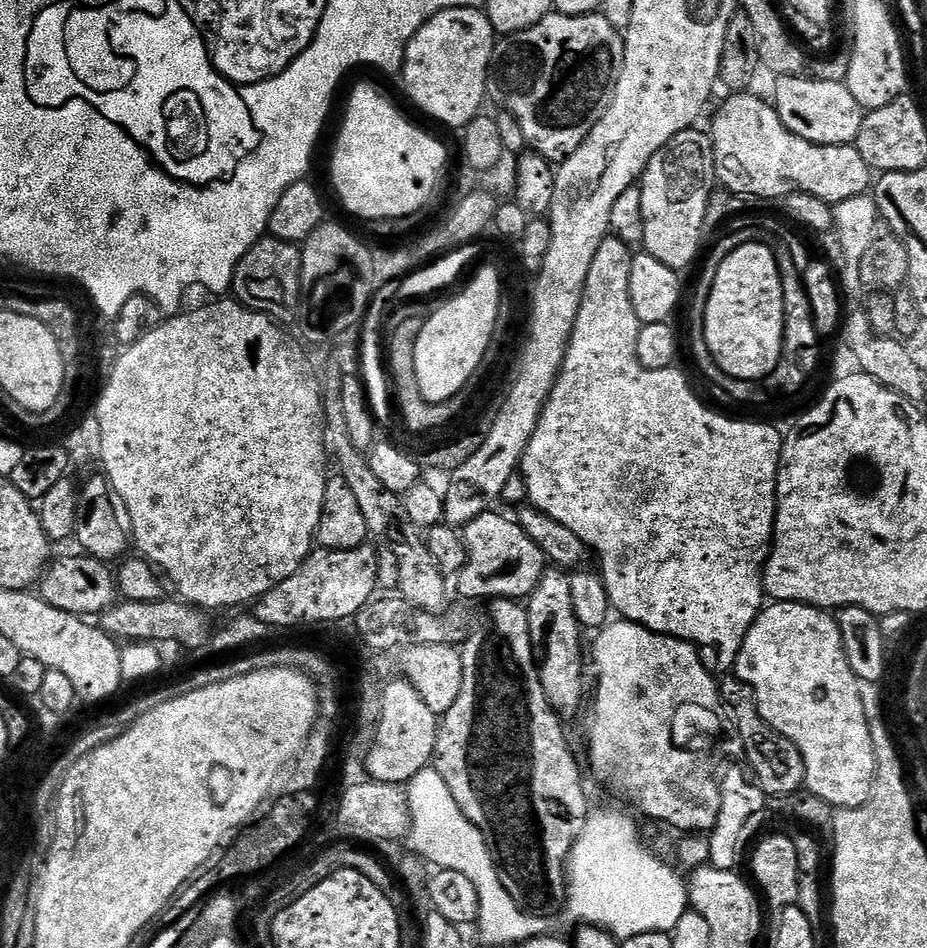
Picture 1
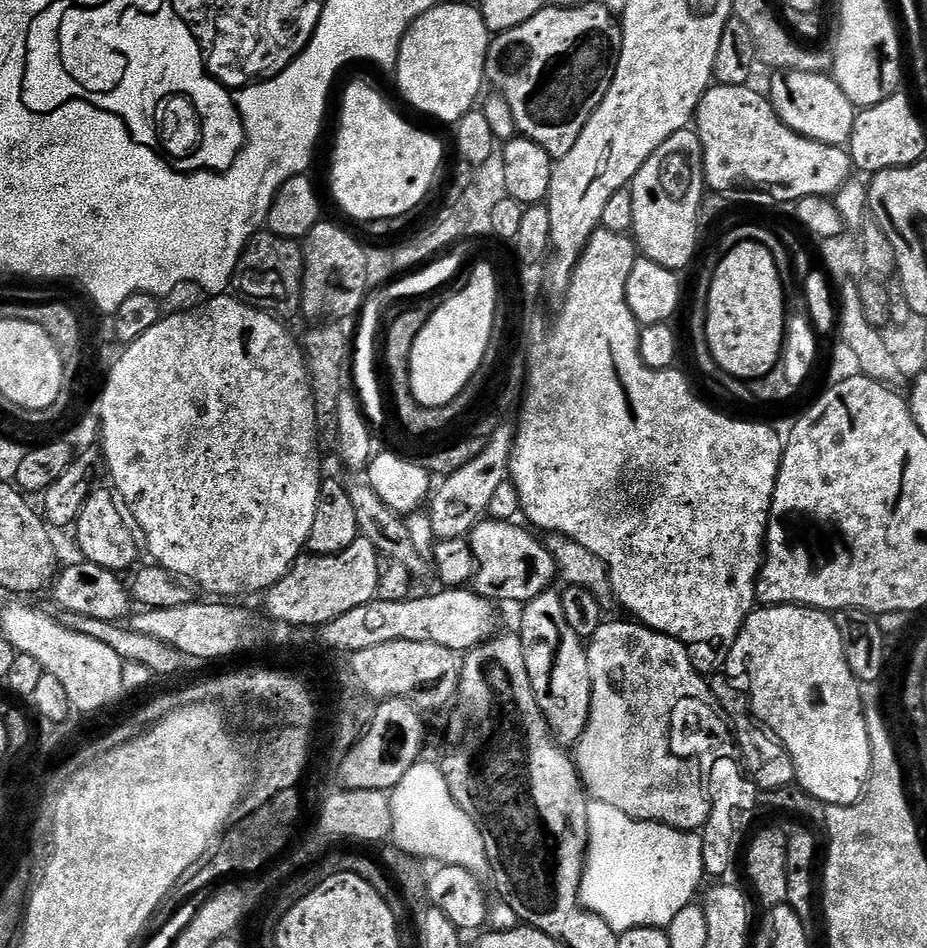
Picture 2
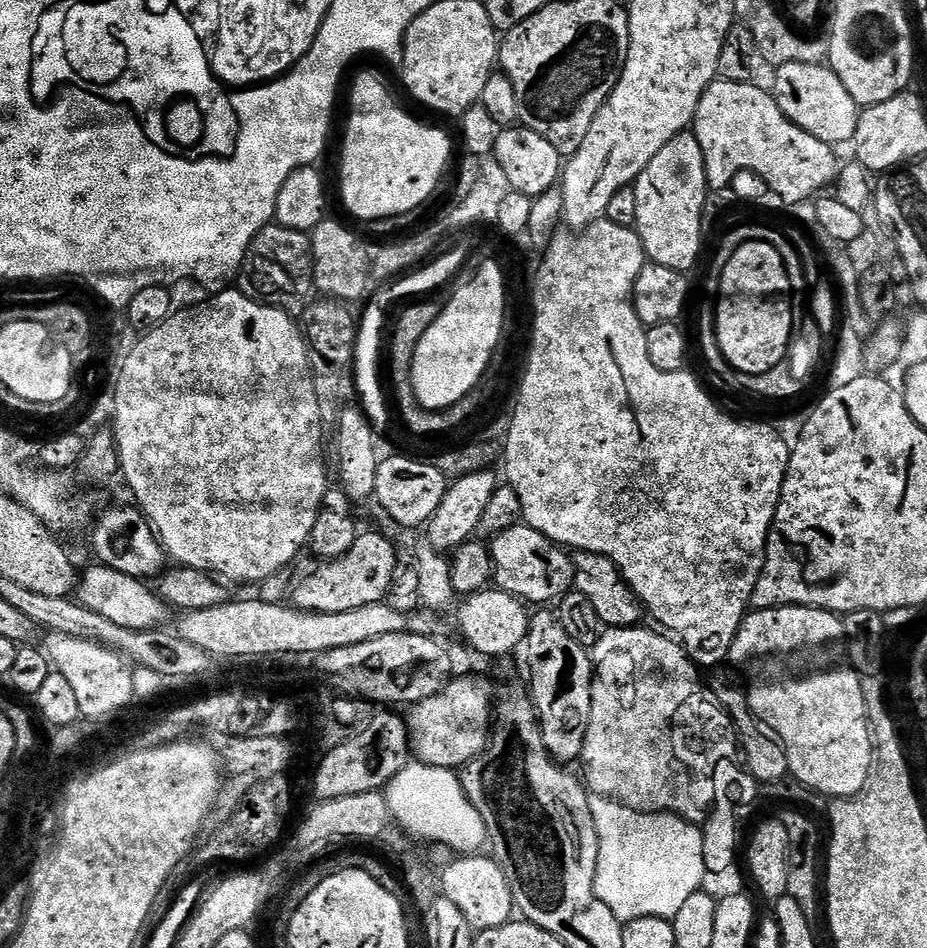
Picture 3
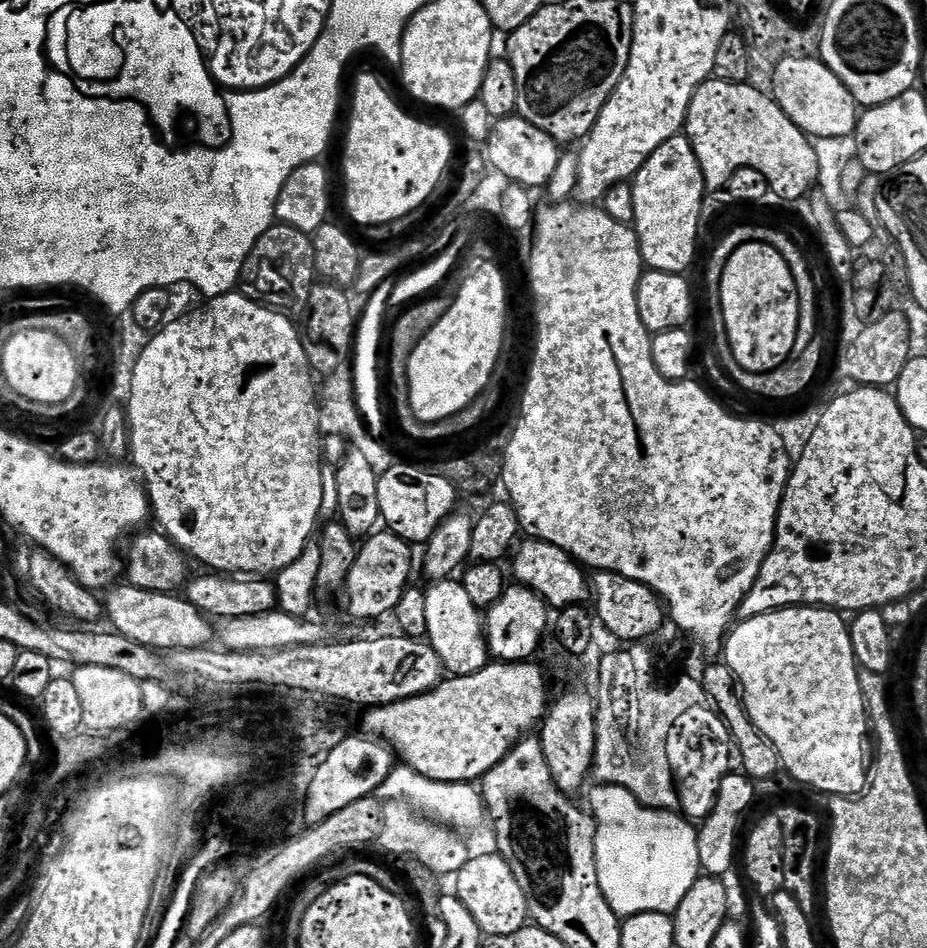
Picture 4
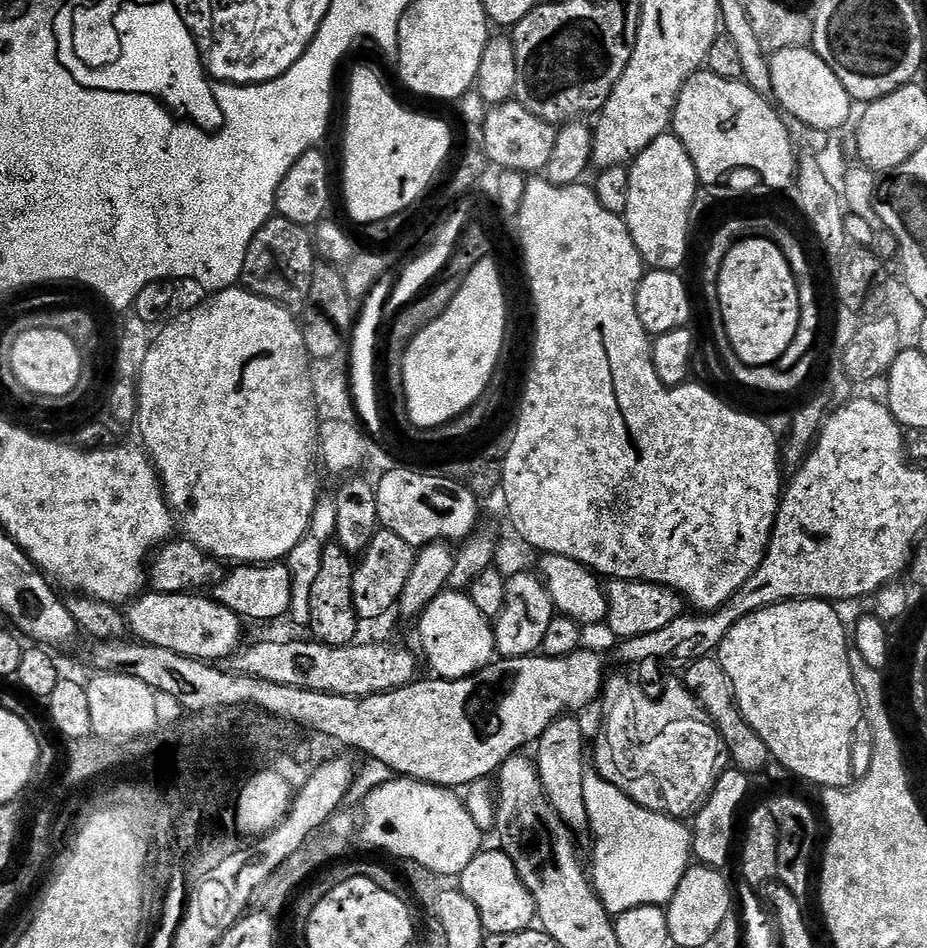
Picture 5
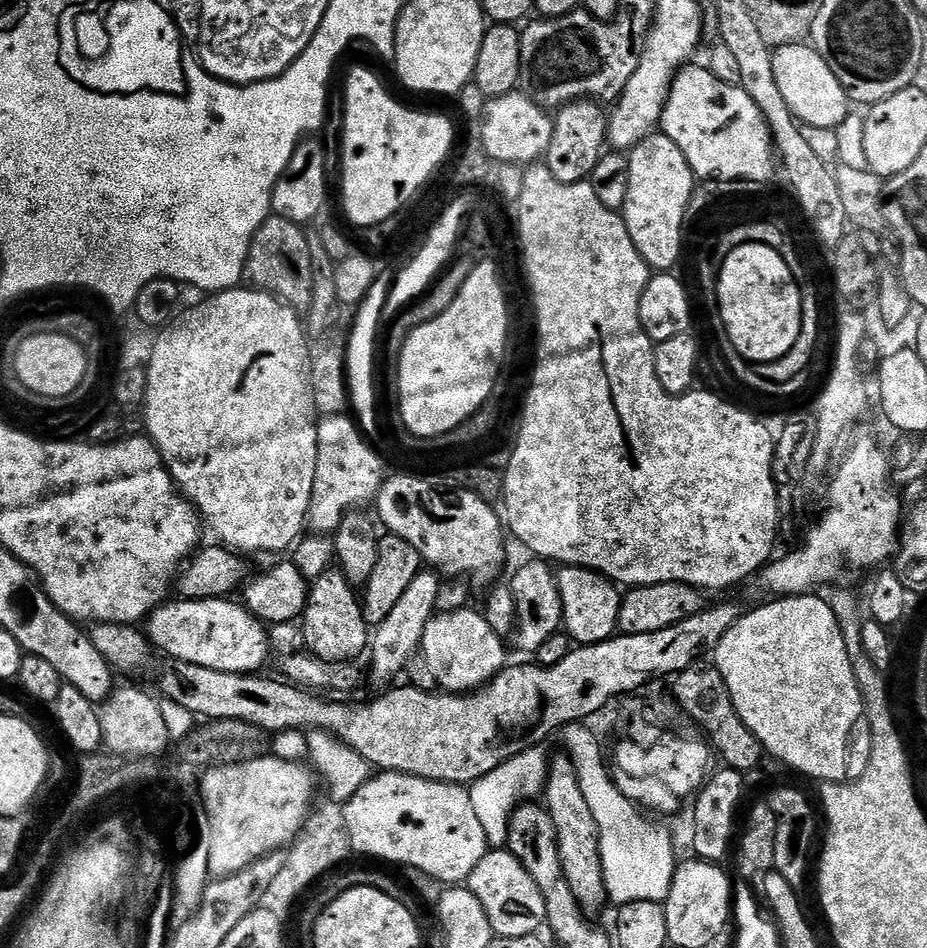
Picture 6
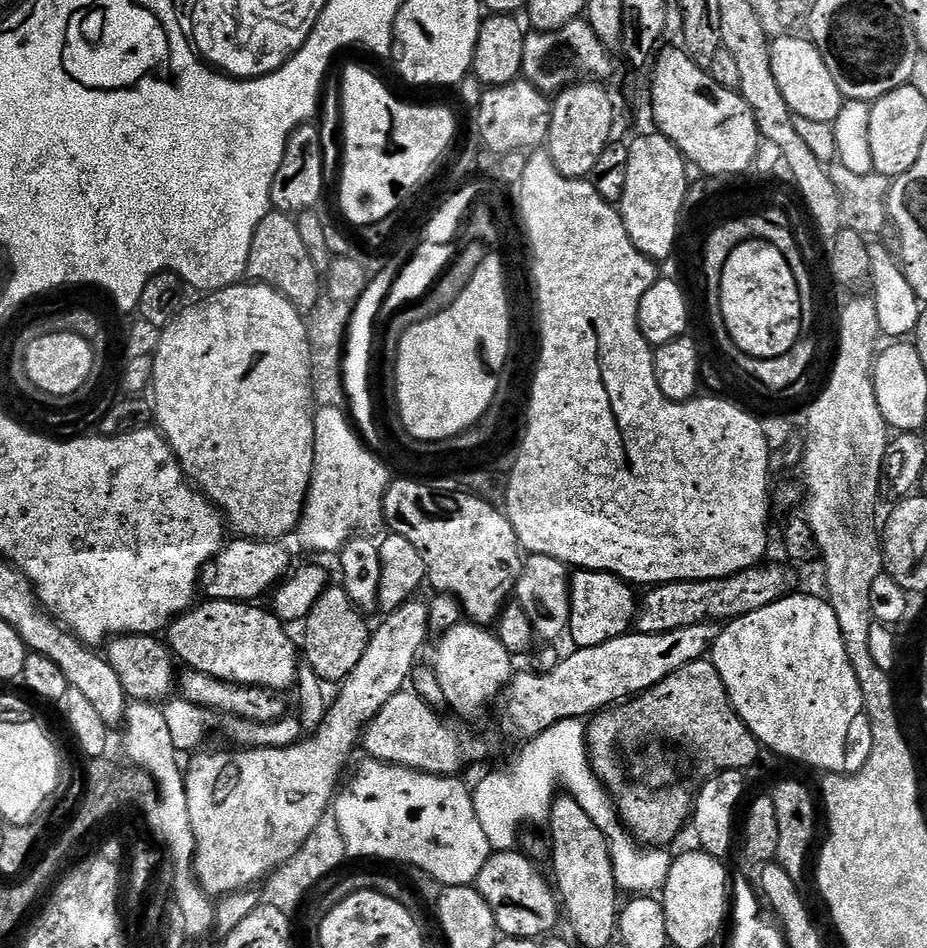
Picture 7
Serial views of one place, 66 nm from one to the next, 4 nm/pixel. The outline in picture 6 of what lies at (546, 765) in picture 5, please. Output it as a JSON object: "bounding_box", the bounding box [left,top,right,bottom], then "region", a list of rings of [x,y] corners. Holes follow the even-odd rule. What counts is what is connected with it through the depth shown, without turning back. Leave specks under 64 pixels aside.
{"bounding_box":[542,759,609,918],"region":[[[553,759],[548,766],[548,781],[542,793],[543,807],[547,808],[554,822],[554,830],[558,838],[558,854],[562,862],[562,870],[571,893],[580,903],[580,910],[589,918],[603,910],[609,903],[602,858],[600,857],[600,835],[598,822],[594,822],[594,814],[590,814],[590,806],[586,806],[586,798],[582,798],[580,784],[576,781],[576,772],[572,769],[572,761]]]}

